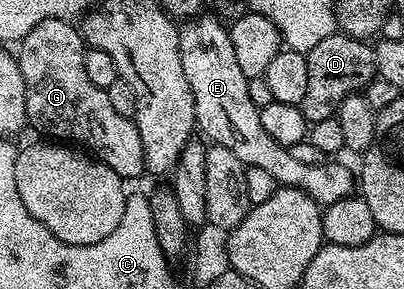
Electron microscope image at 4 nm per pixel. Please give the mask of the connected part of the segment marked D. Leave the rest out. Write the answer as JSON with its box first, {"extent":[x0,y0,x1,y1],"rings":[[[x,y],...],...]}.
{"extent":[300,31,377,123],"rings":[[[343,31],[322,39],[306,56],[306,99],[302,99],[300,110],[310,123],[336,116],[336,110],[348,96],[367,90],[377,76],[375,48],[367,40],[349,37]]]}

